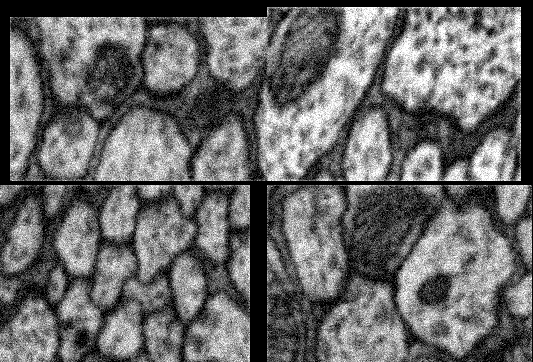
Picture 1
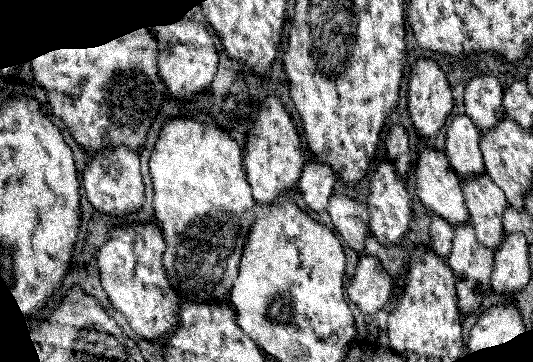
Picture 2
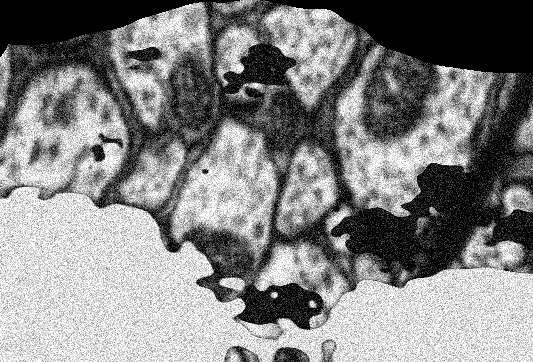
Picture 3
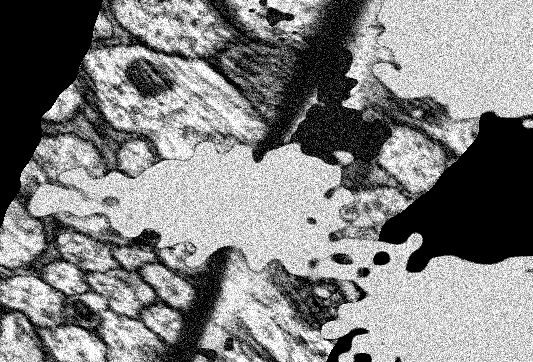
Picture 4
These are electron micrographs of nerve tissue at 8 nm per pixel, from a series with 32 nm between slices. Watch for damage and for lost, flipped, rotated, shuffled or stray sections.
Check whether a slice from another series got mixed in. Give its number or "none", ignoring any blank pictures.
none

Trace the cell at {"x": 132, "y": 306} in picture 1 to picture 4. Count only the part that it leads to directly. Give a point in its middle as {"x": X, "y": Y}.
{"x": 65, "y": 277}

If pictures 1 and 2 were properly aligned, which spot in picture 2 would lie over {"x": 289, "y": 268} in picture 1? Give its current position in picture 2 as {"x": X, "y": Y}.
{"x": 118, "y": 320}

